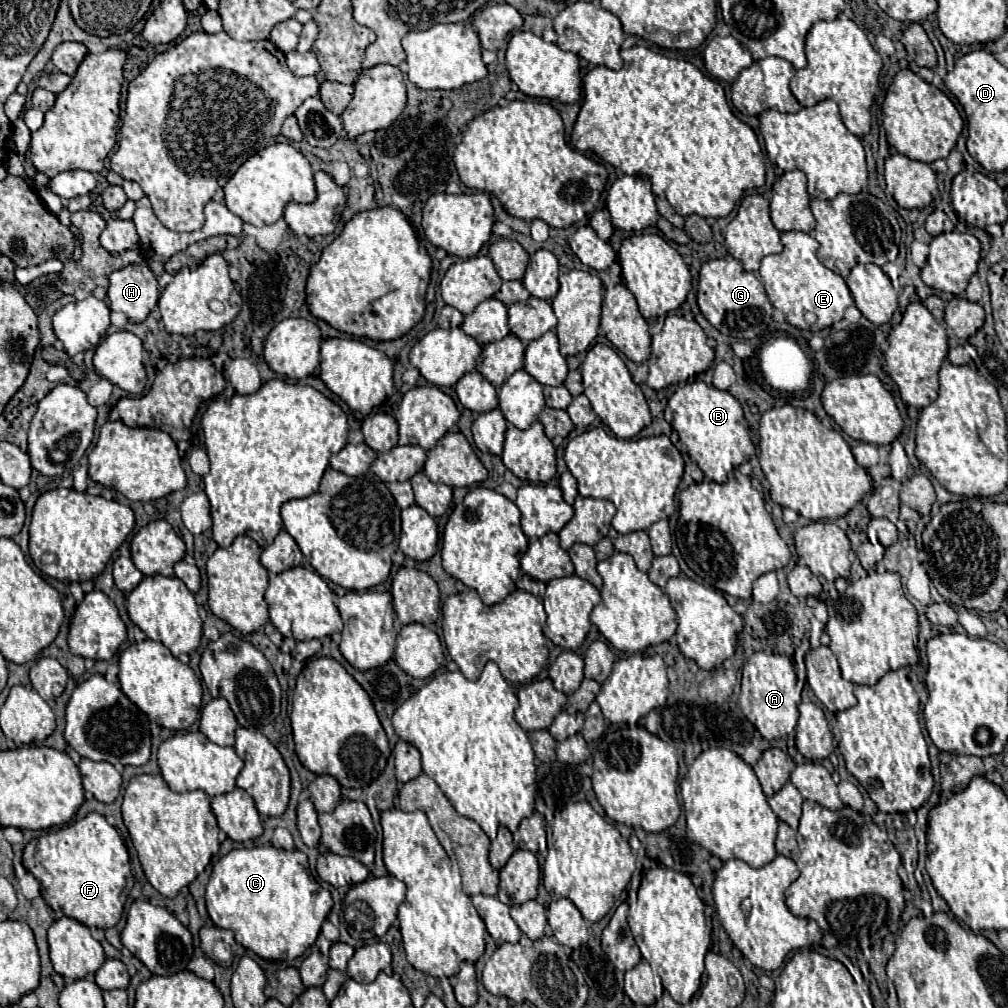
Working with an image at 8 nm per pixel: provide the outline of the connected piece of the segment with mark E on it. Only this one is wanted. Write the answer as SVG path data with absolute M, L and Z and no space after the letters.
M788 231L782 233L782 245L784 251L778 255L764 257L758 271L770 303L786 315L786 321L790 325L798 329L820 331L824 327L838 323L844 317L846 307L850 307L854 299L846 281L818 261L818 241L808 233Z

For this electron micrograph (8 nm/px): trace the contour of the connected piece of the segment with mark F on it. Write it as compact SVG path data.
M88 813L82 821L32 839L24 849L24 867L42 883L42 897L56 913L72 917L90 929L108 929L120 921L126 903L120 895L130 877L130 855L104 815Z

